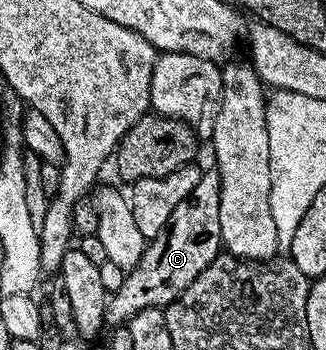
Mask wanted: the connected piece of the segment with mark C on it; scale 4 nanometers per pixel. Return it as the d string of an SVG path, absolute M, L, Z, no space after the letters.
M206 169L203 170L196 189L192 189L192 193L188 193L188 197L184 197L184 201L180 201L180 205L176 205L176 210L172 213L172 217L168 217L168 225L164 230L155 239L147 242L138 264L134 266L133 270L125 272L125 279L120 289L113 291L107 298L105 322L110 325L126 325L129 324L133 315L144 309L169 307L182 296L184 289L188 289L188 285L192 285L192 281L196 281L196 277L200 277L200 273L204 273L204 269L208 269L208 265L212 265L212 261L222 250L220 173L217 169Z

